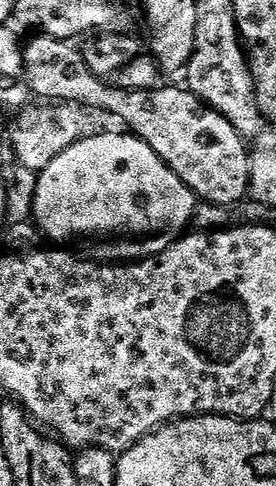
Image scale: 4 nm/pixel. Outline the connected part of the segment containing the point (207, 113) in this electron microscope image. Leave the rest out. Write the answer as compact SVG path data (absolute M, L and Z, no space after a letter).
M36 34L28 43L26 41L22 48L23 75L21 78L25 87L28 87L39 99L65 99L69 103L80 103L83 107L96 107L99 111L108 111L109 114L116 115L124 123L122 126L130 134L145 141L145 145L149 145L149 149L153 149L153 153L157 153L157 157L161 157L161 161L165 161L165 165L173 169L177 177L181 177L185 186L195 194L196 200L204 204L229 207L242 204L248 198L249 165L251 164L249 147L237 129L221 113L215 112L213 108L201 102L183 85L179 87L160 85L154 91L128 91L122 85L110 87L112 85L110 82L97 78L93 69L85 65L82 50L75 46L74 42L58 39L52 35Z

